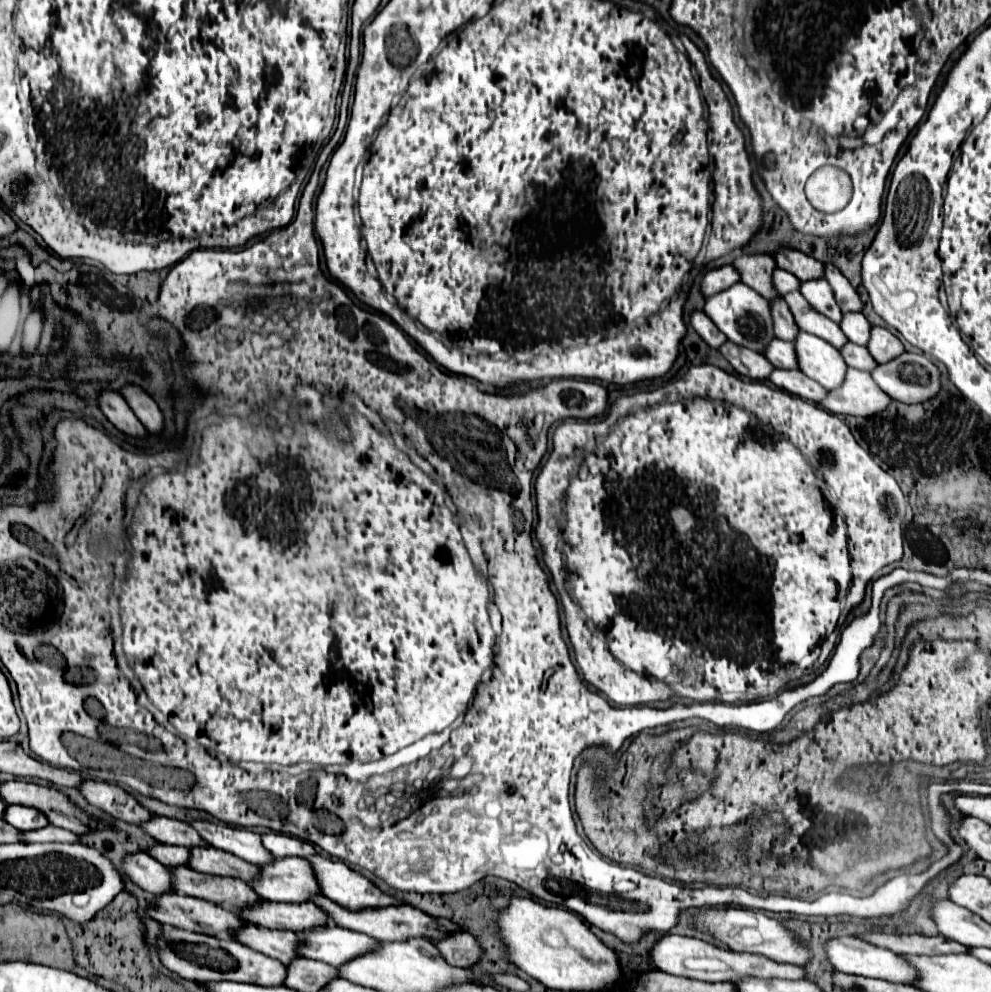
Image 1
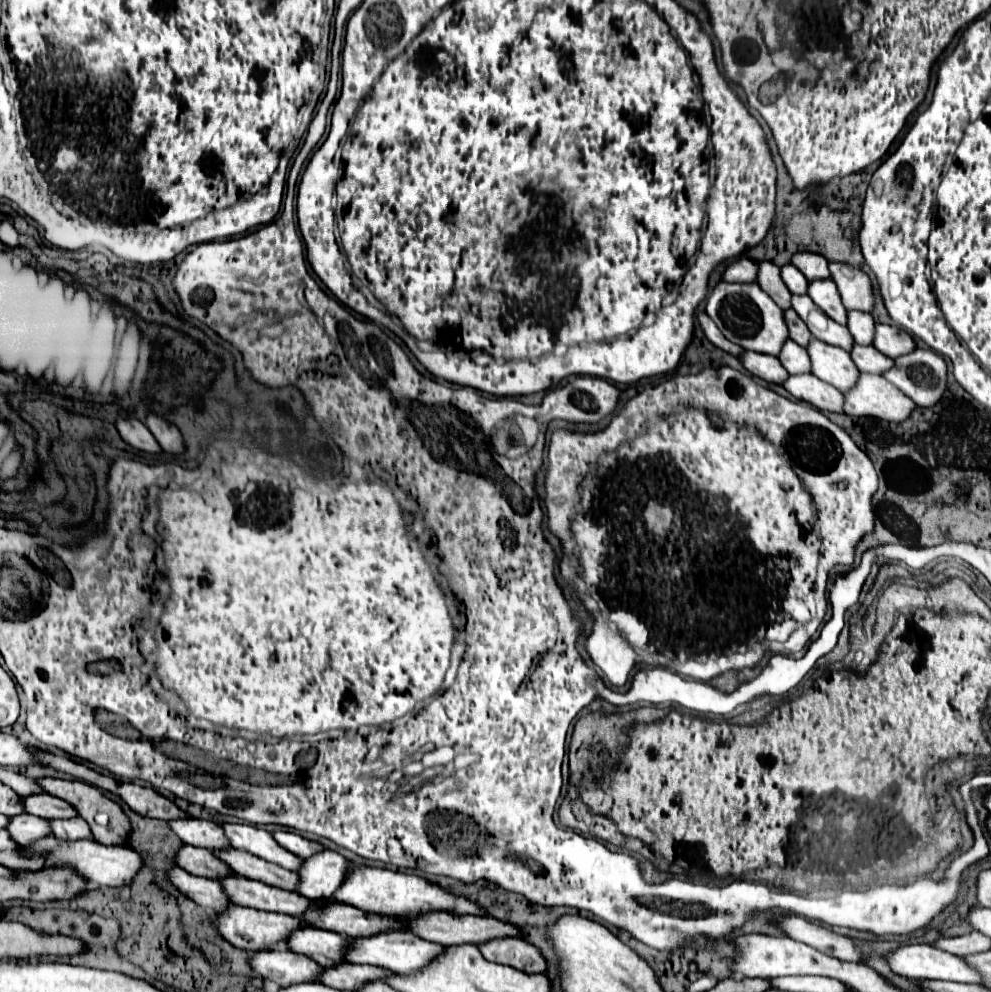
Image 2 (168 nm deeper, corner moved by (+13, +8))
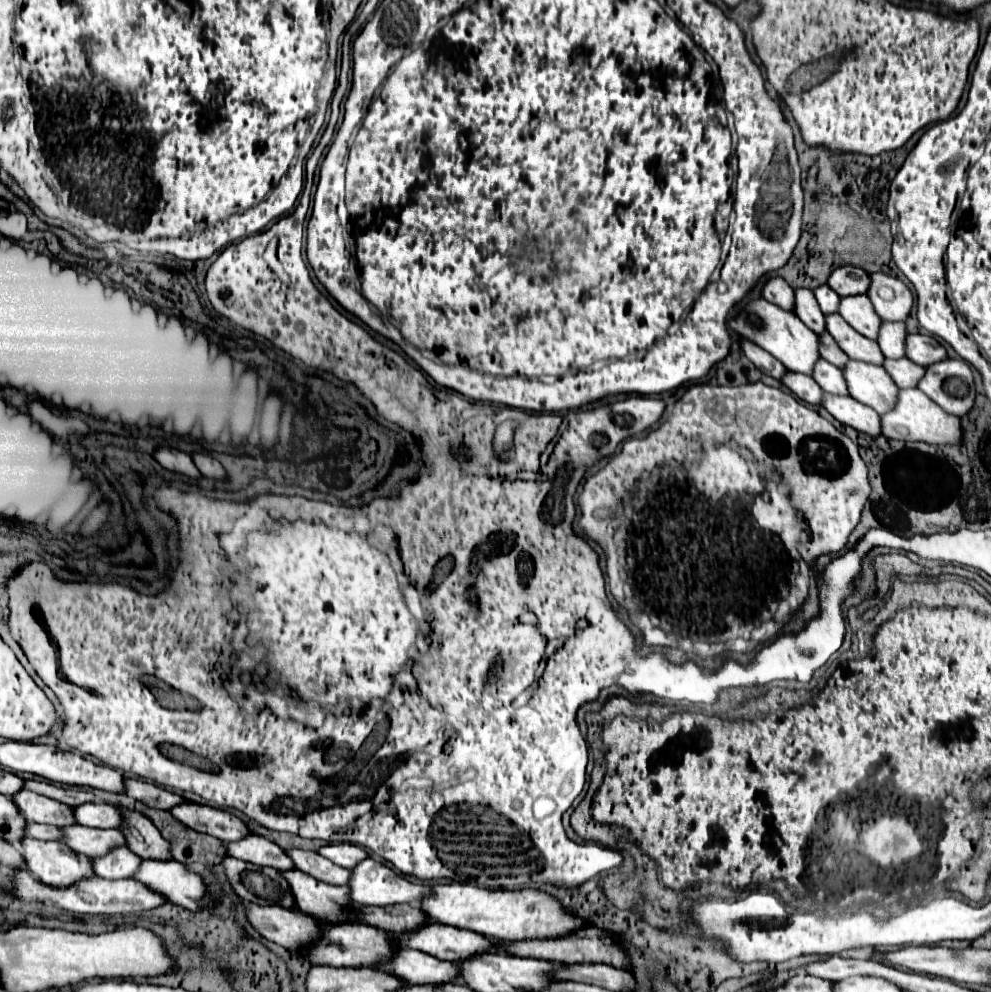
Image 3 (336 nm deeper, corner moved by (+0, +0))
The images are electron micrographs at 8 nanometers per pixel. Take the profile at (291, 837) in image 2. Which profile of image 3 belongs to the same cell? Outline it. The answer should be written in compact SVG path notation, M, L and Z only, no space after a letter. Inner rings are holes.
M326 844L318 850L318 854L330 858L334 864L342 868L352 868L368 858L368 852L356 844Z

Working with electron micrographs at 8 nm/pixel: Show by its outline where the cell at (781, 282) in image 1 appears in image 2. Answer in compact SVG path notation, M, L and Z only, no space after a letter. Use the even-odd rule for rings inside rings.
M791 264L781 266L781 278L785 282L785 286L793 292L793 294L805 294L805 286L809 284L807 278Z

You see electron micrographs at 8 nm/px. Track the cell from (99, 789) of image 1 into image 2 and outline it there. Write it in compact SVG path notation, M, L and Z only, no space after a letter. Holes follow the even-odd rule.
M121 782L115 790L115 794L139 816L147 818L159 818L159 820L173 820L173 818L185 818L187 814L179 810L171 800L163 798L151 788L141 788L131 782Z

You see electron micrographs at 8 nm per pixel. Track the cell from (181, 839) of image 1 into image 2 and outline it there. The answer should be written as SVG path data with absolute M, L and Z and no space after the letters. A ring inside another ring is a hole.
M177 818L177 820L169 820L167 824L173 830L173 834L177 834L179 840L185 844L209 848L209 850L229 848L229 842L225 842L225 836L221 834L221 830L217 830L215 822L195 820L195 818Z

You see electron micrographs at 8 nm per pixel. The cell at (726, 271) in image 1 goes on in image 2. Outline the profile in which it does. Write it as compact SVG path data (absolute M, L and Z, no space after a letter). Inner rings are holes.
M741 256L741 258L735 258L727 266L721 280L725 280L725 282L755 282L755 274L757 274L757 264L749 258Z

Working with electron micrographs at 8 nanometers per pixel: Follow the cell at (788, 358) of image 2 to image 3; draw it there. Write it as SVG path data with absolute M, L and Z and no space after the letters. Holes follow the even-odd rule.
M818 360L818 366L814 368L814 376L812 376L824 392L828 394L838 394L838 396L850 396L848 386L844 382L844 372L836 366L832 366L826 360Z

